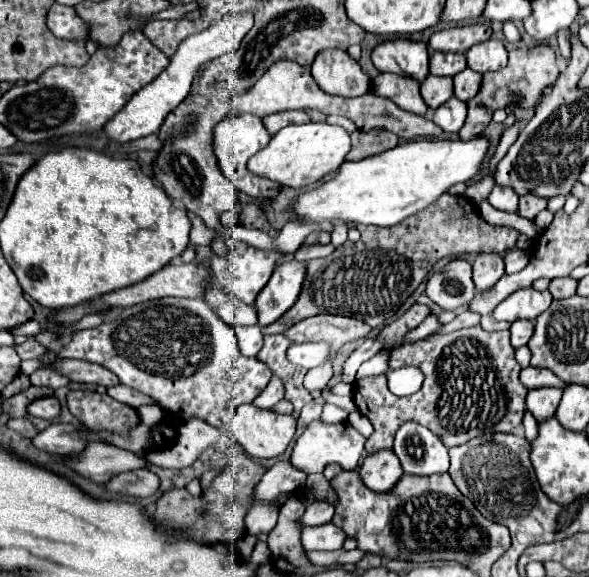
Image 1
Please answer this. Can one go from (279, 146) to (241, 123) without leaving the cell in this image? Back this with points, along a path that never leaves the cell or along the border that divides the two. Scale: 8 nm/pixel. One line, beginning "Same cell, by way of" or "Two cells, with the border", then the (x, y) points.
Two cells, with the border (272, 137), (265, 148), (259, 150), (252, 158), (249, 158), (246, 167), (255, 176), (278, 182), (282, 187)

